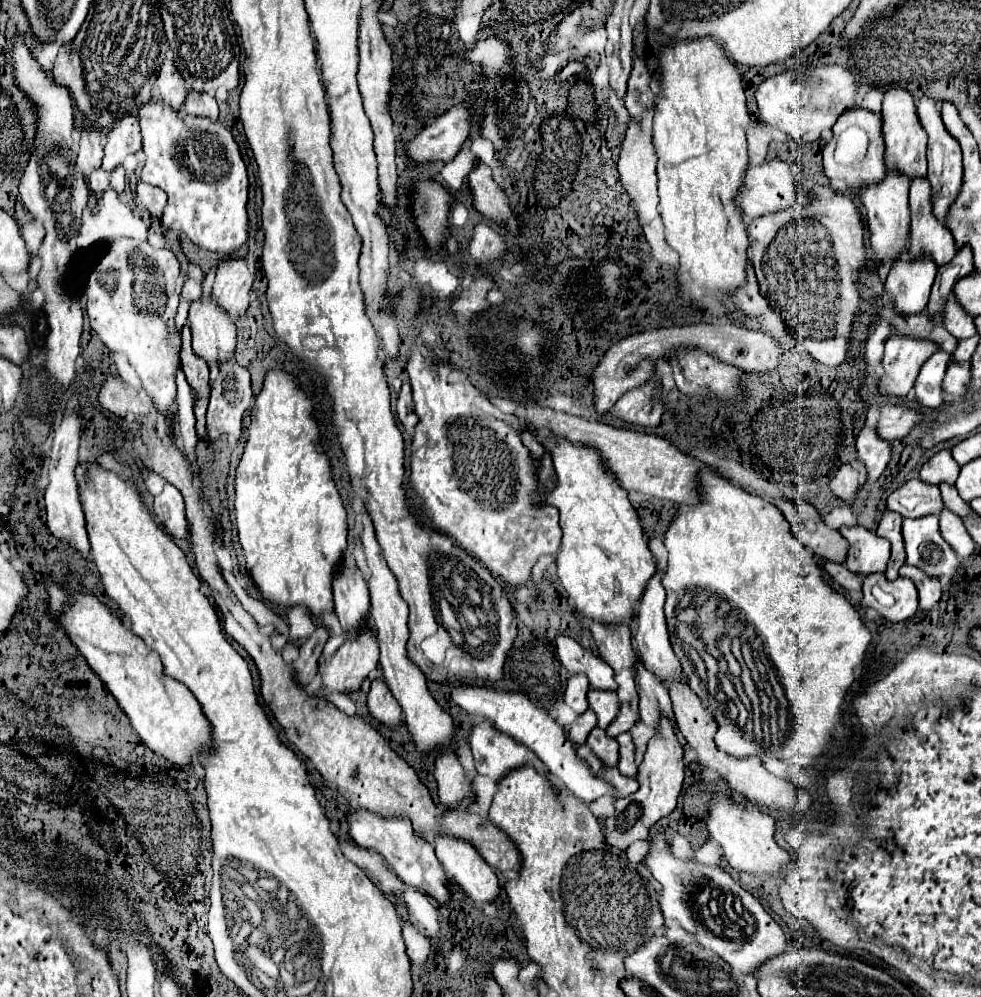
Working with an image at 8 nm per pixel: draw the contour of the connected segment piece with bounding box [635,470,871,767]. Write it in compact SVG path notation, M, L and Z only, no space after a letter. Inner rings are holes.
M701 470L697 478L701 484L699 504L685 508L679 506L679 512L675 514L675 518L669 524L669 530L665 532L665 548L669 554L667 572L663 576L663 570L657 566L657 572L649 578L649 584L639 600L635 648L641 654L641 660L647 666L647 670L657 674L663 682L669 676L677 678L681 674L679 660L683 656L683 672L689 678L689 672L693 672L693 664L689 664L689 654L681 648L679 638L675 638L675 628L669 628L667 632L665 626L665 590L667 600L677 600L667 602L667 608L675 612L685 610L687 604L697 604L697 596L701 592L717 594L721 600L727 600L731 608L737 610L737 620L753 628L749 630L749 648L741 648L745 664L751 670L755 690L761 698L761 724L745 724L745 740L749 736L755 744L755 754L751 756L771 754L779 760L791 763L793 760L805 761L804 767L808 767L812 760L817 759L813 756L819 756L825 750L825 744L829 742L831 732L841 718L845 690L853 682L853 668L859 666L865 658L865 650L871 642L871 632L863 626L857 610L845 600L845 596L841 596L827 584L821 568L813 560L813 552L805 550L799 544L799 540L791 532L789 522L777 506L745 492L739 486L733 486L719 472Z

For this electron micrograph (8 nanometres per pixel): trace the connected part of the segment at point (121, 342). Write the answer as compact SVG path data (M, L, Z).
M115 238L87 280L87 316L91 328L111 352L127 356L145 392L169 420L175 408L175 372L179 366L181 334L175 330L179 306L179 262L169 248L153 250L147 240Z

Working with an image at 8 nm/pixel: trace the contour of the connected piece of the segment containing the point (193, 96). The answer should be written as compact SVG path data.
M189 92L187 100L185 100L185 110L193 116L207 116L211 120L219 118L219 106L217 100L209 94L201 94L201 92Z

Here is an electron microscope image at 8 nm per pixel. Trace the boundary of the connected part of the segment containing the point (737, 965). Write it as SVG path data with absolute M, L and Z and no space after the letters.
M655 834L649 840L647 856L645 856L645 866L649 868L651 876L661 884L661 894L659 894L659 904L665 920L675 920L679 922L695 940L699 946L713 950L723 962L727 962L733 970L743 972L743 974L755 974L755 970L773 956L779 956L787 948L785 934L781 926L765 912L761 902L753 898L747 890L743 890L723 868L701 864L697 860L679 860L673 856L669 842L665 836Z

